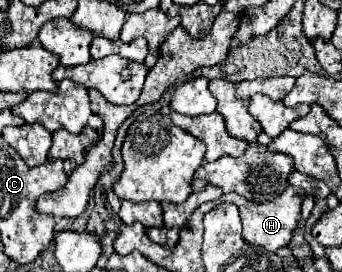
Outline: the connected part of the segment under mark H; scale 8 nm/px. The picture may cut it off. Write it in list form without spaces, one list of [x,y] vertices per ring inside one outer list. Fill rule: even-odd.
[[[288,186],[284,190],[282,196],[274,198],[272,202],[266,202],[266,204],[258,204],[258,202],[250,202],[238,194],[224,194],[222,198],[210,202],[208,206],[216,206],[220,202],[232,202],[238,206],[240,210],[240,218],[242,218],[242,238],[252,244],[252,246],[262,246],[270,252],[276,252],[278,248],[282,246],[288,246],[290,238],[292,238],[292,232],[296,230],[298,222],[300,222],[300,204],[302,204],[302,196],[306,196],[306,192],[302,192],[302,188],[294,188],[294,186]]]

